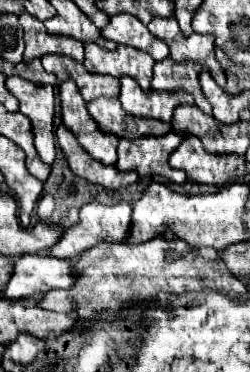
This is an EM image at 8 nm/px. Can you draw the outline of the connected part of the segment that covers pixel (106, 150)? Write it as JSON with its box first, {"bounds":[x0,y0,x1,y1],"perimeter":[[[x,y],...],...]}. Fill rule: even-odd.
{"bounds":[59,80,119,164],"perimeter":[[[65,80],[59,86],[61,108],[63,108],[63,124],[77,134],[81,146],[99,162],[115,164],[117,162],[117,144],[119,138],[115,134],[105,134],[99,130],[97,122],[87,112],[87,102],[81,98],[79,88],[73,80]]]}

